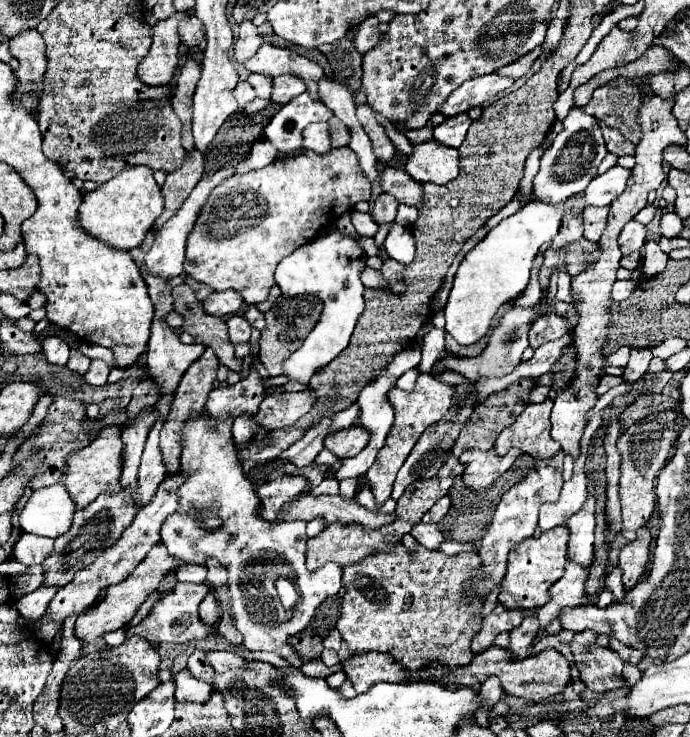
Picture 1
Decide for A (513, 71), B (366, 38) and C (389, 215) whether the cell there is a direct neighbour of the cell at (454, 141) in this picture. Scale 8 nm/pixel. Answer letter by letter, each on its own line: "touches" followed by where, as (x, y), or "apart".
A: apart
B: apart
C: apart

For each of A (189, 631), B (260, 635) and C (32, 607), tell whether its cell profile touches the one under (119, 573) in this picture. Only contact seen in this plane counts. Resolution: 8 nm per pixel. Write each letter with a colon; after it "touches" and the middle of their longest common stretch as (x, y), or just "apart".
A: apart
B: touches (176, 506)
C: touches (50, 600)

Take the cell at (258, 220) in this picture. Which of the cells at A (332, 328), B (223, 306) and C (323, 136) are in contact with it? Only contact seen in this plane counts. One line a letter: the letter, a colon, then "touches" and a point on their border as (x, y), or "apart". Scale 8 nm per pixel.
A: touches (291, 253)
B: touches (235, 290)
C: touches (316, 152)

